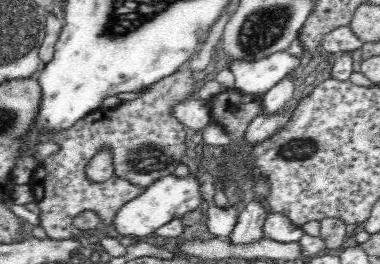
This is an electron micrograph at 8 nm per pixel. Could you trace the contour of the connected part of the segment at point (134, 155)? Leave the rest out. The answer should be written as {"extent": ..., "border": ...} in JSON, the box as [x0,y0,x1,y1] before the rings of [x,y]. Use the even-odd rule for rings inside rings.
{"extent":[29,71,196,241],"border":[[[175,71],[169,77],[144,88],[139,97],[121,101],[112,108],[101,107],[88,114],[67,129],[39,129],[35,143],[53,143],[59,146],[57,153],[39,163],[29,180],[38,205],[39,220],[47,237],[55,241],[78,240],[73,237],[73,221],[85,207],[83,187],[87,185],[85,169],[93,157],[101,151],[110,151],[113,176],[121,177],[139,188],[149,187],[155,180],[171,175],[187,155],[187,129],[173,116],[173,109],[185,99],[193,99],[196,84],[193,71]]]}

